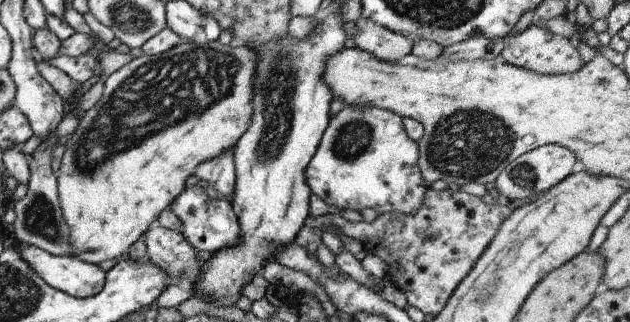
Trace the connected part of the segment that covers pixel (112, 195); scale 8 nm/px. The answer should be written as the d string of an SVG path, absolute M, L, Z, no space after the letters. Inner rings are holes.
M213 41L199 45L180 42L177 46L161 54L131 58L124 66L120 66L116 72L102 78L103 86L100 99L92 108L88 108L80 114L74 132L66 138L65 150L60 158L60 168L56 172L59 208L62 219L68 226L68 246L72 246L68 255L72 255L81 262L94 265L112 258L120 258L130 245L142 238L144 232L148 230L150 223L156 220L158 214L165 210L178 194L182 193L186 179L192 175L200 162L210 160L210 158L218 156L218 152L222 154L228 148L233 148L236 145L240 136L250 126L250 116L252 116L250 98L252 98L254 66L256 66L256 54L246 43L222 45Z

